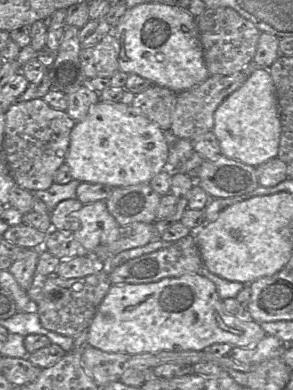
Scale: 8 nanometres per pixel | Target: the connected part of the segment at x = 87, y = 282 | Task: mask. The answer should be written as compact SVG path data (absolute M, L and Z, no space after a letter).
M104 271L80 277L63 279L56 275L43 282L42 297L37 303L37 313L41 325L55 333L75 337L88 329L99 305L111 288L108 274Z

